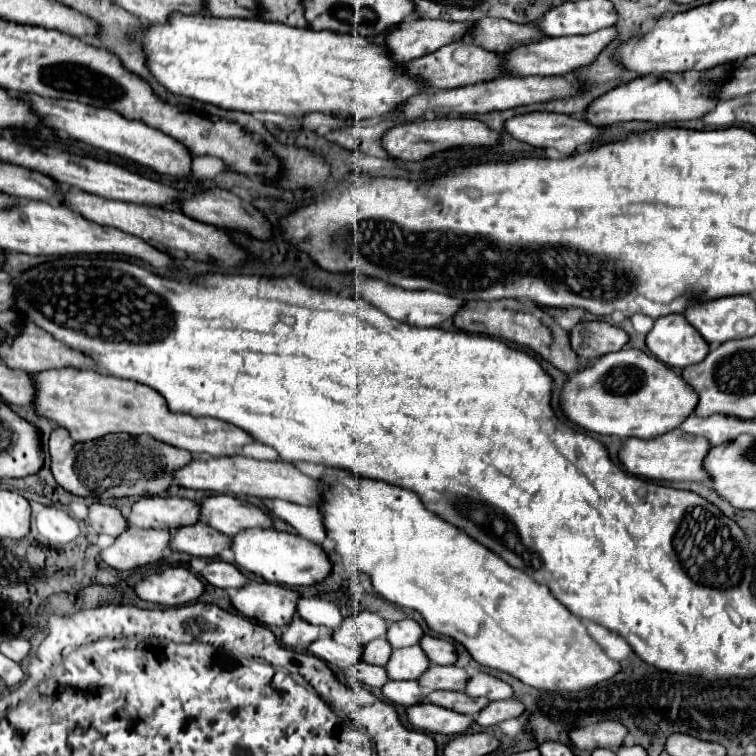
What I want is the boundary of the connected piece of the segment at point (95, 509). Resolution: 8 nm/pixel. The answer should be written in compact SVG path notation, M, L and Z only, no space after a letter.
M92 504L90 506L90 514L88 514L88 520L90 520L90 528L98 534L108 534L112 538L120 536L126 526L126 518L122 516L122 512L114 506L106 506L106 504Z

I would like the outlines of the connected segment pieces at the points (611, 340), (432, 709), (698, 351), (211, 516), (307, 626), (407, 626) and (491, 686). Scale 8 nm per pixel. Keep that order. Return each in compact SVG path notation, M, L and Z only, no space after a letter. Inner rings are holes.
M582 322L572 330L570 340L582 360L596 360L598 356L622 350L630 336L608 322Z
M430 702L410 706L406 710L406 714L408 714L408 722L416 730L424 730L424 732L432 732L432 734L438 732L438 734L456 736L456 734L466 732L474 724L474 716L458 714L454 710L434 706Z
M680 314L658 318L652 332L646 336L646 346L670 368L698 364L710 352L708 342Z
M218 494L200 500L202 518L200 522L216 528L226 536L236 536L246 528L274 528L272 516L246 500L240 500L232 494Z
M294 616L294 620L290 622L290 626L286 628L286 632L282 634L282 642L286 646L294 646L294 648L306 650L310 642L314 642L318 638L326 638L326 636L332 636L332 628L314 626L310 622L304 622L302 618Z
M410 618L390 624L388 634L386 634L392 648L414 646L414 644L418 644L418 640L422 640L422 636L424 636L424 632L422 632L420 624L416 620L410 620Z
M478 672L468 680L466 694L468 696L484 696L488 700L506 700L506 698L512 698L512 688L510 688L510 684L498 680L490 674Z

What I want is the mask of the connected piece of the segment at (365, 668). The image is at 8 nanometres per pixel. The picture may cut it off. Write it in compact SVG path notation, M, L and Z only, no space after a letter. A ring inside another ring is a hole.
M358 662L356 666L348 668L344 674L346 674L348 682L358 682L358 684L364 684L370 688L382 688L382 684L386 684L386 680L388 680L386 668L372 666L366 662Z

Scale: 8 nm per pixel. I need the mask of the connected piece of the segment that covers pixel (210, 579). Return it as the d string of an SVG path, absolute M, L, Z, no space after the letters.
M222 560L208 562L200 574L208 584L216 588L242 588L242 584L248 582L248 578L234 564Z

